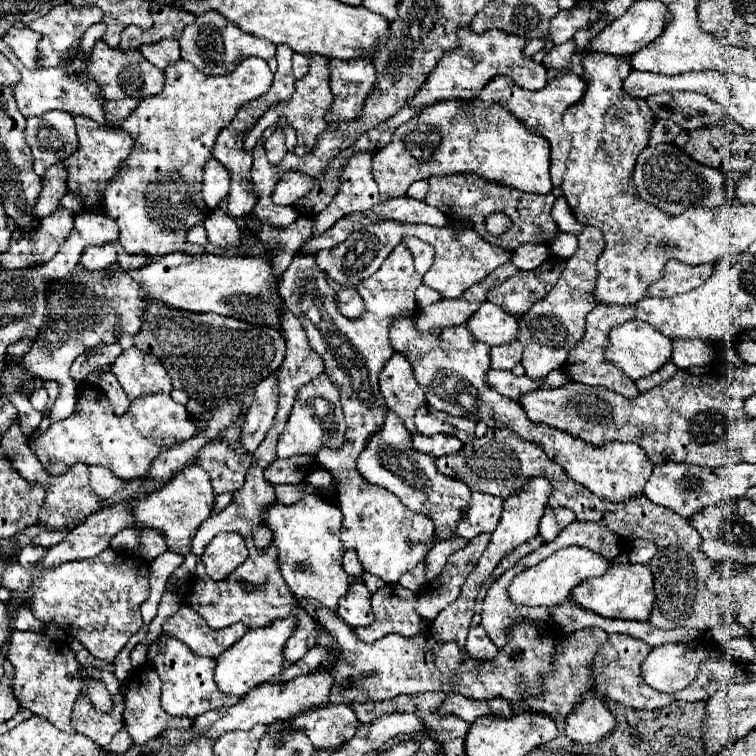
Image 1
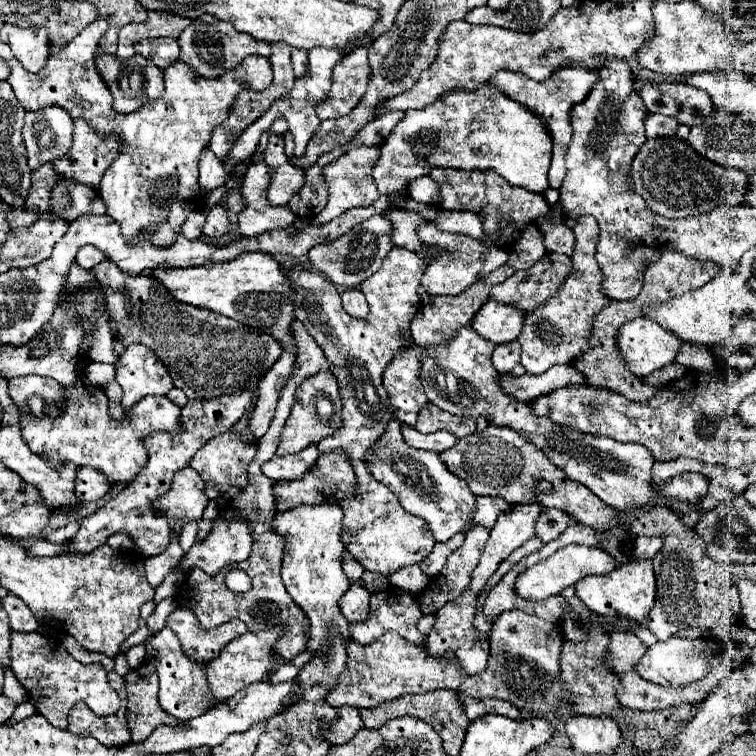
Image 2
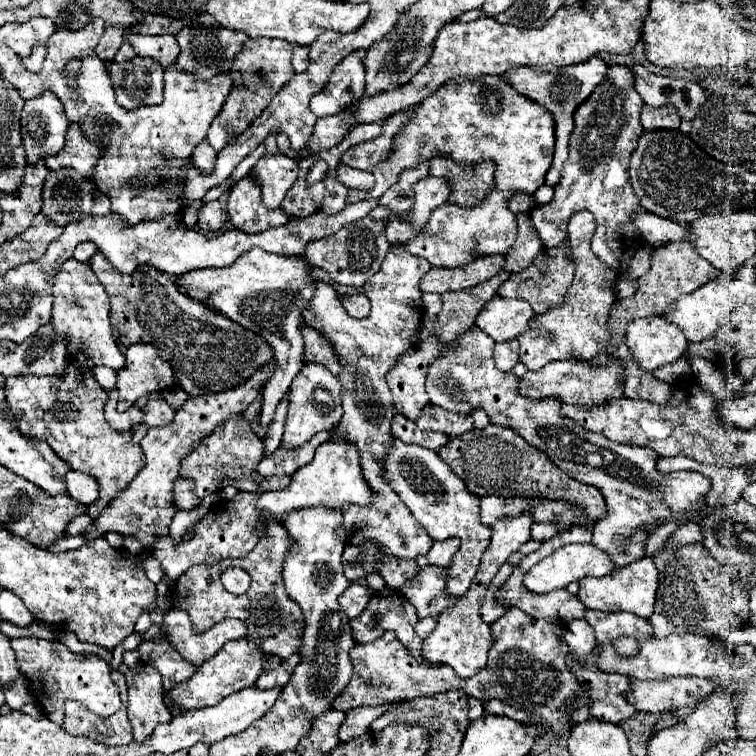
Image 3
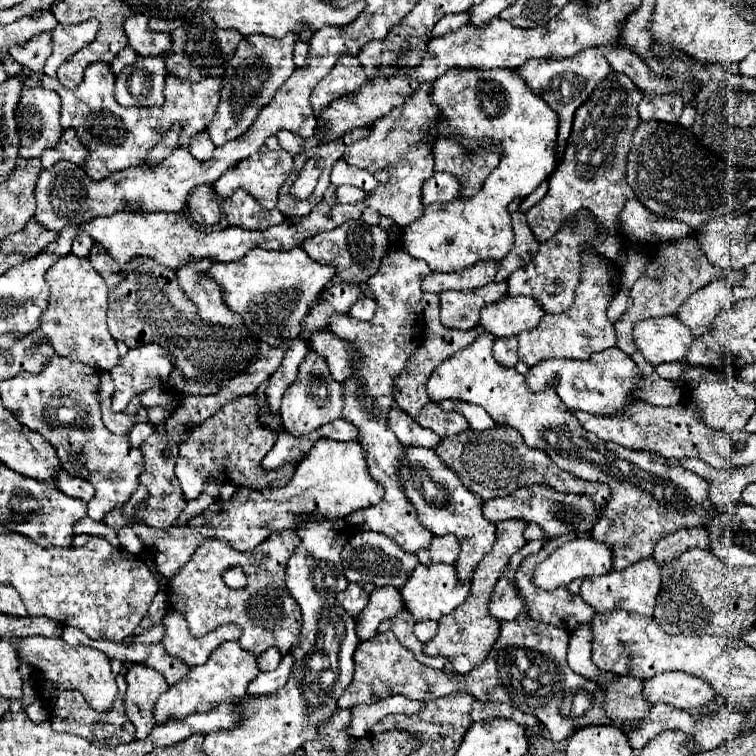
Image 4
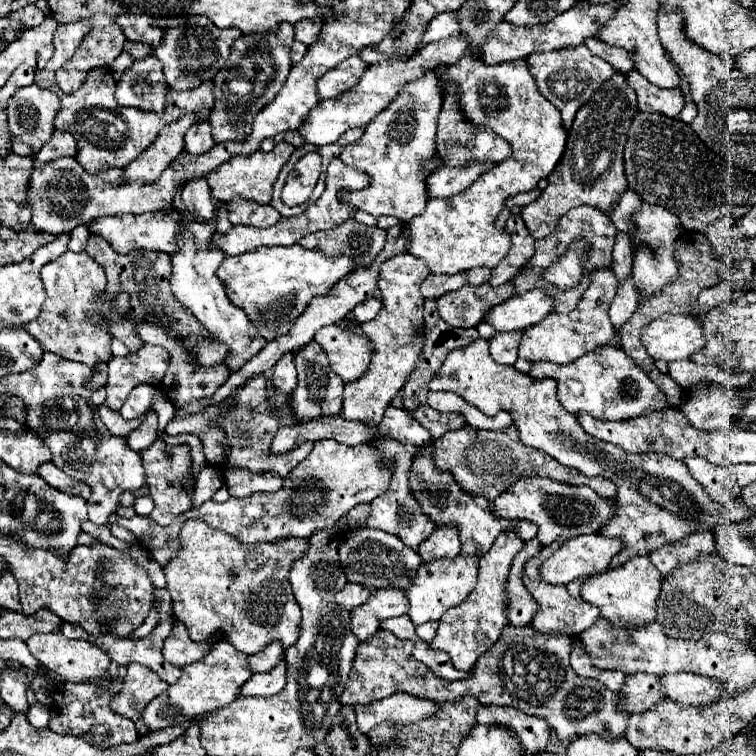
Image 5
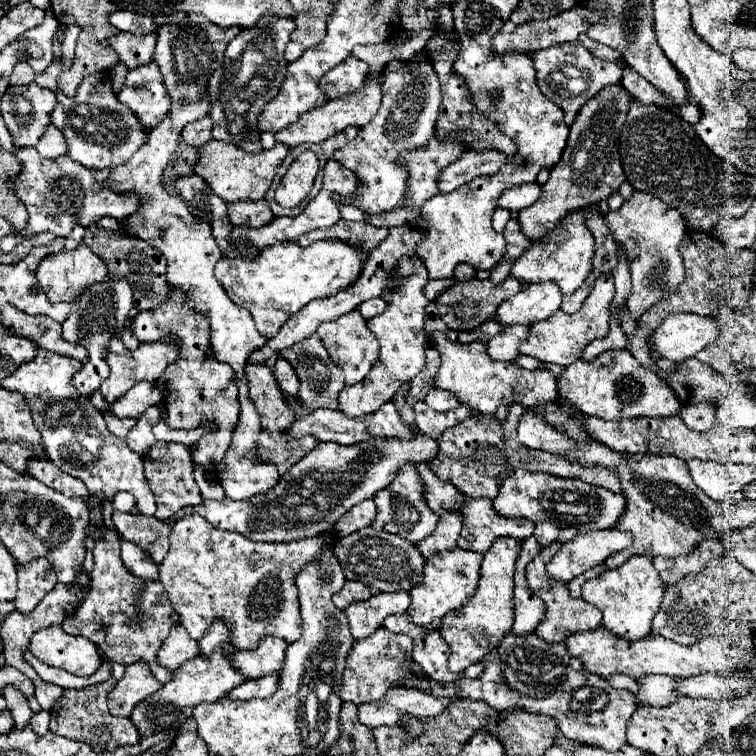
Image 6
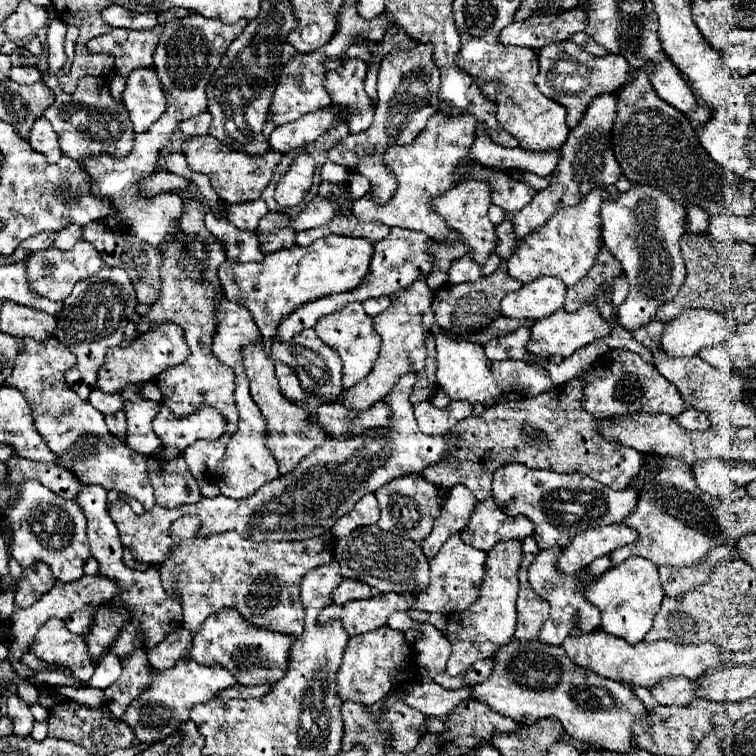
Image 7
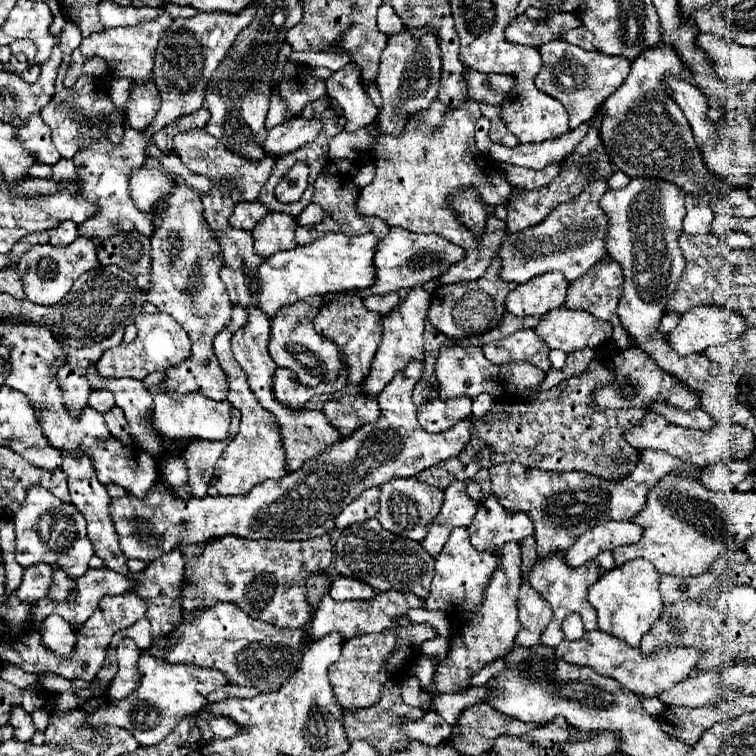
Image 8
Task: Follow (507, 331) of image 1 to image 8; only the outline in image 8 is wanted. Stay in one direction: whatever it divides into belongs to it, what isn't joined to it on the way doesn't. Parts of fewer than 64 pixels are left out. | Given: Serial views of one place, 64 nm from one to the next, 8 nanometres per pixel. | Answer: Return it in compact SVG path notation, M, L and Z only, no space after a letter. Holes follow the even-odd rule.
M548 272L536 276L506 298L506 312L514 316L542 316L554 308L564 306L568 282L562 272Z

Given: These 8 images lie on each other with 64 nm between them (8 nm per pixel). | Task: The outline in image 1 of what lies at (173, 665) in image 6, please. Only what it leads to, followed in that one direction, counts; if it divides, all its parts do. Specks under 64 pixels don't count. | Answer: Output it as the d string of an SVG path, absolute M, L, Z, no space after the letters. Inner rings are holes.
M180 606L176 614L168 616L162 622L162 630L164 634L184 642L194 654L210 658L218 658L224 650L228 650L248 632L248 628L240 622L224 630L208 628L208 624L200 620L200 614L188 606Z

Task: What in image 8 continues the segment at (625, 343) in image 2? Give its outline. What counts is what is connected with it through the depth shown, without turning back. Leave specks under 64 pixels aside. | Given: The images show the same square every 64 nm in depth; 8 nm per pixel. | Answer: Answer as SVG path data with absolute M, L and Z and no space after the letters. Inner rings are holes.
M696 306L680 316L678 326L668 334L668 344L680 356L700 354L708 346L718 346L718 344L724 344L726 340L734 340L744 330L746 330L746 322L740 314L728 312L726 308L720 308L720 306Z

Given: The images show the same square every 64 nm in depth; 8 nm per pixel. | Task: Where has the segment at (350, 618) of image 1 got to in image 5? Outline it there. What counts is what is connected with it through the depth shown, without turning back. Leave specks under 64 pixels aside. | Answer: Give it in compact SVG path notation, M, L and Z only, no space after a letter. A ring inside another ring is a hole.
M348 582L346 588L336 594L336 604L340 604L342 608L346 608L350 612L352 608L356 608L360 604L366 604L368 598L370 598L370 592L364 586Z

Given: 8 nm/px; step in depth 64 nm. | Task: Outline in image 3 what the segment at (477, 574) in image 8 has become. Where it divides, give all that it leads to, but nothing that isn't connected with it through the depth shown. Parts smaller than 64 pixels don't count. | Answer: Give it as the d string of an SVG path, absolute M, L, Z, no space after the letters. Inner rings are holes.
M436 566L422 568L420 574L414 578L414 582L402 588L402 594L414 604L420 618L438 616L444 608L454 606L454 602L458 600L456 596L446 596L444 574L446 574L444 568Z

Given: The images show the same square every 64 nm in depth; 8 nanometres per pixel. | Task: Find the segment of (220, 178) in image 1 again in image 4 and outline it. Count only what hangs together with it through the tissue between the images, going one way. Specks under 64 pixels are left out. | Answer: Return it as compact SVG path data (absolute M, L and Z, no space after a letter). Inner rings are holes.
M200 132L198 136L194 136L188 150L190 150L190 154L192 154L196 160L200 160L200 162L212 160L214 144L212 144L212 140L208 138L208 132Z

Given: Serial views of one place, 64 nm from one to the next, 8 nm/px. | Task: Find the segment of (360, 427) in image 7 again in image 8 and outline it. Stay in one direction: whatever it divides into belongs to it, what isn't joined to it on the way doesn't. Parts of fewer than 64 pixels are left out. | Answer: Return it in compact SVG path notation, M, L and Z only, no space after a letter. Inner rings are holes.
M360 394L342 396L340 400L330 400L322 408L326 420L340 430L342 438L350 436L354 430L358 430L362 424L368 424L372 420L380 418L380 408L376 400L370 400Z

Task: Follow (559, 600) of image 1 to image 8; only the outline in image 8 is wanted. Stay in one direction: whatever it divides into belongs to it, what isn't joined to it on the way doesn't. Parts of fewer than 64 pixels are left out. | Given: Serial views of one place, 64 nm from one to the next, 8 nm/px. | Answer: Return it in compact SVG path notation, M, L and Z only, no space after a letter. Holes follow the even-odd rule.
M630 520L622 522L604 522L600 526L590 528L584 532L572 548L566 552L566 564L572 568L578 568L590 560L594 560L604 550L616 550L624 544L634 544L642 538L642 530L638 524Z

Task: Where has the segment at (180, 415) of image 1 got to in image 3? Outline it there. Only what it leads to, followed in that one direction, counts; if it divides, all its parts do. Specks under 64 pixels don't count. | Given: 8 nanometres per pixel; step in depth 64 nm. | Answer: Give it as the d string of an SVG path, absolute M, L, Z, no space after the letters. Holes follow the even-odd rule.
M70 364L66 376L14 376L6 380L6 402L18 422L22 436L46 442L72 470L86 472L100 482L100 498L88 512L98 516L144 468L144 452L132 444L132 430L116 432L104 418L108 392L92 378L90 368ZM162 396L148 398L148 402L144 406L146 406L146 426L148 428L166 426L166 424L170 424L174 420L176 408L172 408Z

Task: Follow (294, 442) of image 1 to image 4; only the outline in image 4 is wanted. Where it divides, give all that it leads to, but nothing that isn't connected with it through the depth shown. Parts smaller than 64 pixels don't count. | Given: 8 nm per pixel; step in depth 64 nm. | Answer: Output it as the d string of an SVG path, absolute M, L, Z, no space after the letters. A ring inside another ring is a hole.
M312 350L300 364L296 382L284 394L280 414L282 414L282 426L286 428L286 432L290 432L296 438L306 436L306 434L314 432L316 428L340 418L340 414L342 414L342 384L332 378L332 374L328 372L328 366L324 364L324 358L316 356Z

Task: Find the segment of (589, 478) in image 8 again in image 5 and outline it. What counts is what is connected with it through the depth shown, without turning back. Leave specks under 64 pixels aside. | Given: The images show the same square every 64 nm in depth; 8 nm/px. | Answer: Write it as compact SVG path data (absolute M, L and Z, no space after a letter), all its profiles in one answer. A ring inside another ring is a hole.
M524 478L518 480L508 492L500 494L490 502L490 512L496 518L506 520L530 520L538 526L538 540L542 546L552 544L554 540L568 540L582 534L594 534L600 530L614 514L612 500L600 498L588 486L568 486L548 478Z

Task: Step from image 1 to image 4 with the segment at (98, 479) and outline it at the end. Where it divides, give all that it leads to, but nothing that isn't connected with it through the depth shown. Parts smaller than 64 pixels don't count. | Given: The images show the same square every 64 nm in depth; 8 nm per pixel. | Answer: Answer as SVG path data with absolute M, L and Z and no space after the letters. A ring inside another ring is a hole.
M64 470L58 474L56 482L58 482L58 488L60 488L64 494L72 496L72 498L80 498L80 500L88 502L88 500L92 500L92 496L94 496L94 488L92 488L92 484L88 484L88 480L78 478L78 476L70 476L70 474L64 472Z

